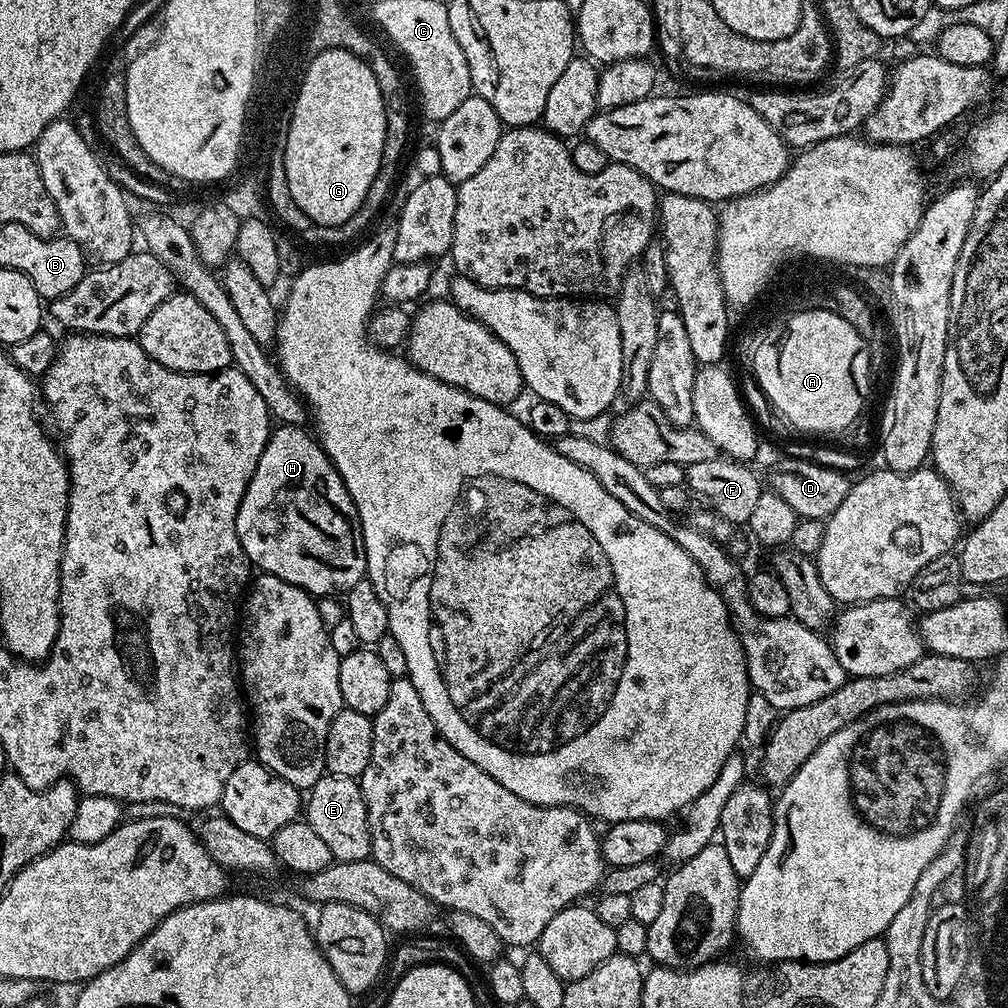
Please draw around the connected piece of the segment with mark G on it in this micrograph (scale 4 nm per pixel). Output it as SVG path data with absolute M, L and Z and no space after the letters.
M336 48L317 54L308 64L295 93L284 162L290 198L309 216L312 224L338 226L364 205L366 194L370 194L370 182L374 182L382 166L385 142L384 95L367 59Z

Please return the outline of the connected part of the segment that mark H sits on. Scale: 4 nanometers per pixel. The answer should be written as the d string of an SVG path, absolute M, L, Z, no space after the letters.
M280 426L277 427L277 429L277 432L275 429L275 431L269 435L268 444L262 450L262 458L258 458L258 466L254 470L254 474L246 486L246 494L238 506L238 514L236 515L236 533L240 539L242 550L248 555L249 565L256 567L257 564L257 566L260 567L259 571L261 573L282 578L286 582L290 582L294 586L306 590L314 598L347 594L357 582L365 579L368 570L358 510L354 506L354 502L350 498L350 494L346 490L342 478L338 474L338 470L333 466L332 460L325 454L324 449L320 447L319 443L317 443L311 435L308 437L307 434L303 432L305 430L303 427Z

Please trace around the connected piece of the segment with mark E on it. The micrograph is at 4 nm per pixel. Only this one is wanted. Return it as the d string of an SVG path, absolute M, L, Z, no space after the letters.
M325 774L306 792L306 822L326 842L333 861L358 862L372 855L372 839L359 779Z

